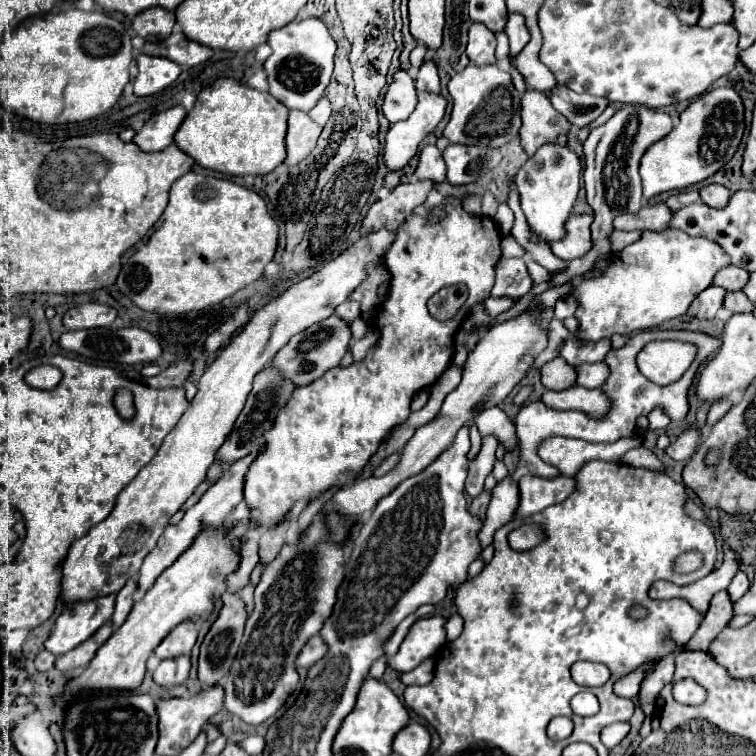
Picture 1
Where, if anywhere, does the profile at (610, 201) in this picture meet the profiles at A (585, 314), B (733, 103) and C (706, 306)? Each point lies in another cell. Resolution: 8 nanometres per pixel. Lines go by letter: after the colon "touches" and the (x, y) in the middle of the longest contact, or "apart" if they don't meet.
A: touches (581, 273)
B: touches (642, 159)
C: apart

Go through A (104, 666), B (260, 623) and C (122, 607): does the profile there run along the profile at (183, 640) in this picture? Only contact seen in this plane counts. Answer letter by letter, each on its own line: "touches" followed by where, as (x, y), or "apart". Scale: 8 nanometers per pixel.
A: touches (173, 628)
B: apart
C: apart

